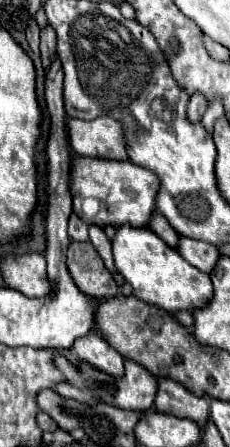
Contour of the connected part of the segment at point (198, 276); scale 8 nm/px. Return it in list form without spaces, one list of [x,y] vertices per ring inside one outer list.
[[[118,227],[112,239],[112,253],[116,269],[132,285],[134,295],[146,303],[176,313],[180,309],[190,311],[194,307],[202,307],[212,297],[210,275],[186,263],[186,259],[182,259],[172,247],[166,247],[166,243],[162,243],[162,239],[158,239],[158,235],[154,235],[148,227]]]

